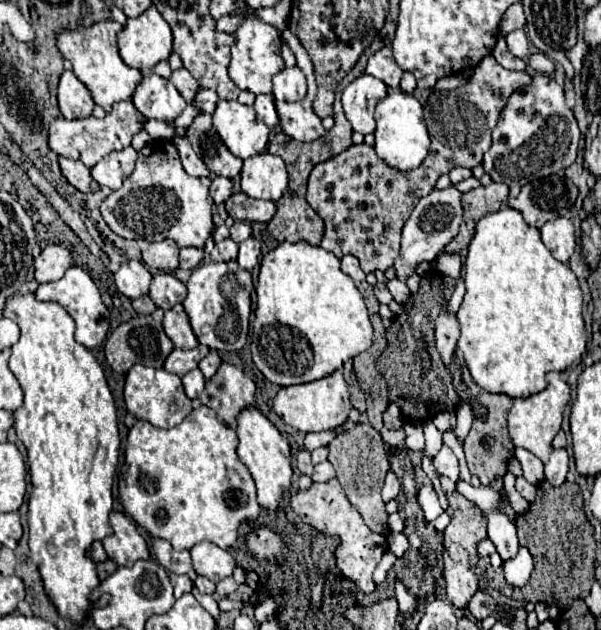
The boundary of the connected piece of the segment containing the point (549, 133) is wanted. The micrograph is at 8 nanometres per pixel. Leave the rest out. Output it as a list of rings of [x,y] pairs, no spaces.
[[[531,72],[531,84],[515,90],[501,112],[501,118],[493,130],[493,144],[483,156],[483,170],[491,176],[493,182],[503,182],[511,190],[515,190],[535,178],[543,178],[571,166],[577,158],[577,144],[579,144],[579,126],[571,108],[565,102],[563,86],[557,84],[557,80],[551,74]]]

